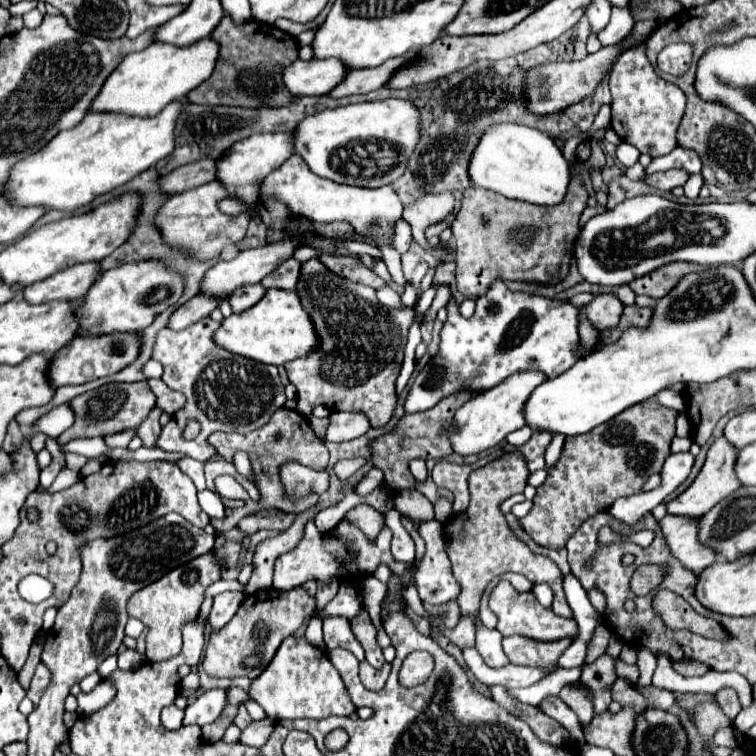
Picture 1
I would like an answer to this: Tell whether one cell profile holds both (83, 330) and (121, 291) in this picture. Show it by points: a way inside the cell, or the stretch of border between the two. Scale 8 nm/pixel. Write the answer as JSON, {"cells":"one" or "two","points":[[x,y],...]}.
{"cells":"one","points":[[100,306]]}

